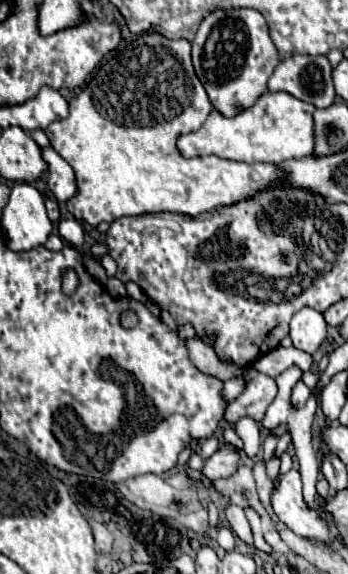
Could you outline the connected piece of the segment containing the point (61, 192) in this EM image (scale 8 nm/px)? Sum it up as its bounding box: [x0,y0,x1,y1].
[41,147,77,201]

